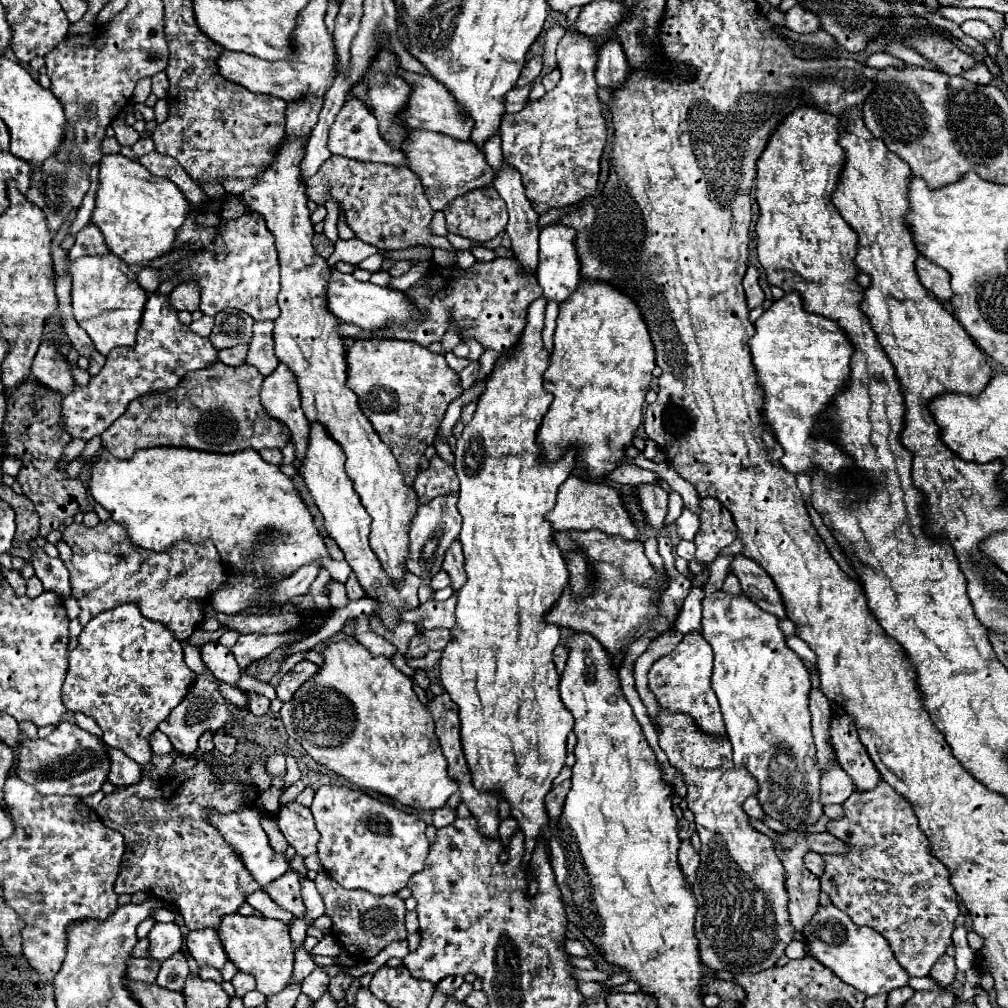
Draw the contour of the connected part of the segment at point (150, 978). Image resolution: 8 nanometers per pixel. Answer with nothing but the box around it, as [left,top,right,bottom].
[128,959,158,983]

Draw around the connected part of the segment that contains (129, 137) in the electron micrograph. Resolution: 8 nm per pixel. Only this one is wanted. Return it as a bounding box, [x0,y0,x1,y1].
[112,115,140,147]

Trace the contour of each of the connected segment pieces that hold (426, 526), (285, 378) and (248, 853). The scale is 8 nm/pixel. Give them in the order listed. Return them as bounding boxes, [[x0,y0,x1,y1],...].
[[408,493,462,603],[260,363,308,467],[202,807,290,887]]

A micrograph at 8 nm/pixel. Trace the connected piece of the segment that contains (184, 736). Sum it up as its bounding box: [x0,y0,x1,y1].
[160,665,232,755]

